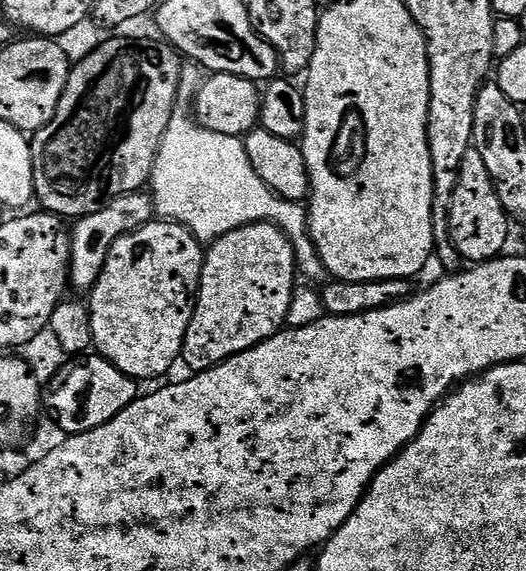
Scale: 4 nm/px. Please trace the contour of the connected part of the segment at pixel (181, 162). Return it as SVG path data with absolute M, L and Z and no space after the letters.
M183 105L176 106L173 117L169 121L169 129L165 129L165 137L161 141L151 170L149 194L155 204L156 212L164 220L188 227L204 245L210 245L220 235L238 227L247 227L250 223L273 223L287 234L293 245L298 274L302 278L304 275L307 278L304 280L315 285L322 284L328 278L325 265L317 253L317 245L311 236L308 208L302 202L290 203L289 200L272 193L269 185L265 185L265 181L257 177L257 169L249 165L249 153L245 153L245 145L240 136L222 135L205 129L198 119L189 114L188 108L187 111L183 108Z

